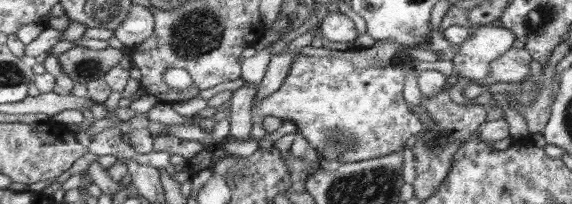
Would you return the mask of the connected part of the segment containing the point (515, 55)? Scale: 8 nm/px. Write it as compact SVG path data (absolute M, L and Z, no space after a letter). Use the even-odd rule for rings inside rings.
M511 48L490 63L489 72L479 85L489 87L497 83L523 82L531 71L529 61L531 61L531 52L527 48Z

